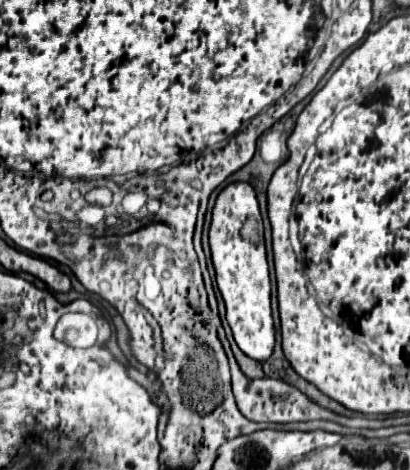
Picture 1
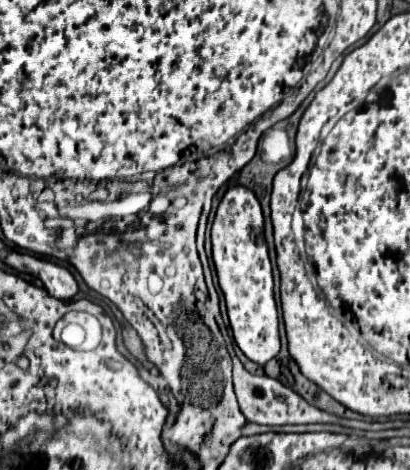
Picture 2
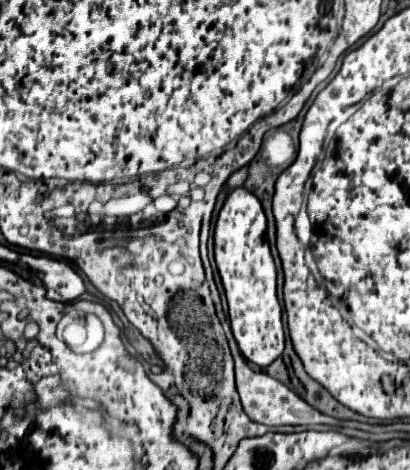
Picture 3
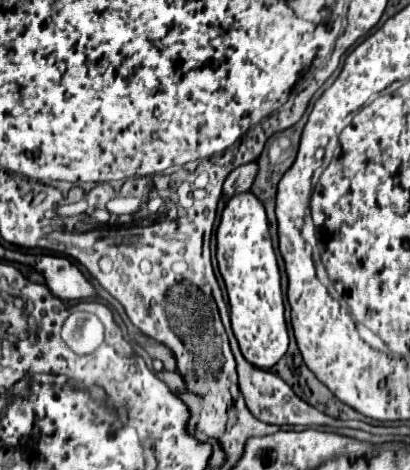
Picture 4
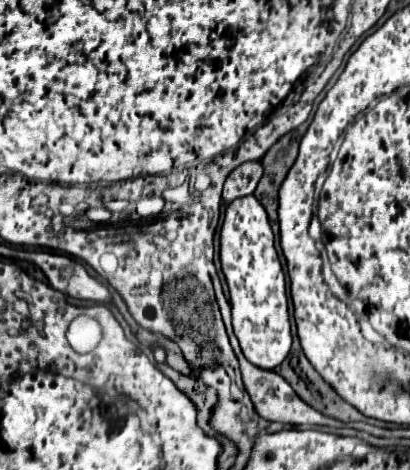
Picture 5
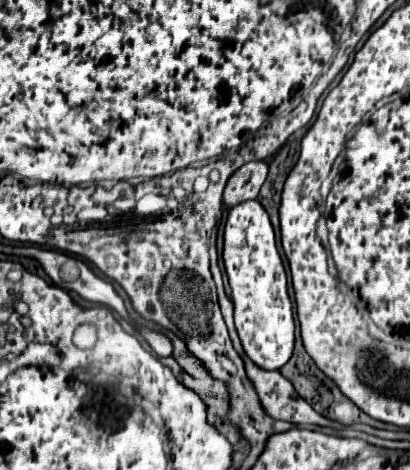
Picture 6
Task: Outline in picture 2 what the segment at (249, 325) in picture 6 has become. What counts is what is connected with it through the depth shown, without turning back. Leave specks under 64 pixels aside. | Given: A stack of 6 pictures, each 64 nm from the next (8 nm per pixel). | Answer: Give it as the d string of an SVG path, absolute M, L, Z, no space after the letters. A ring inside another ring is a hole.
M244 186L228 188L212 224L212 260L218 272L218 284L224 292L230 328L238 348L256 364L264 366L280 352L278 308L274 300L272 264L266 244L256 244L252 228L262 228L264 216L254 192Z

